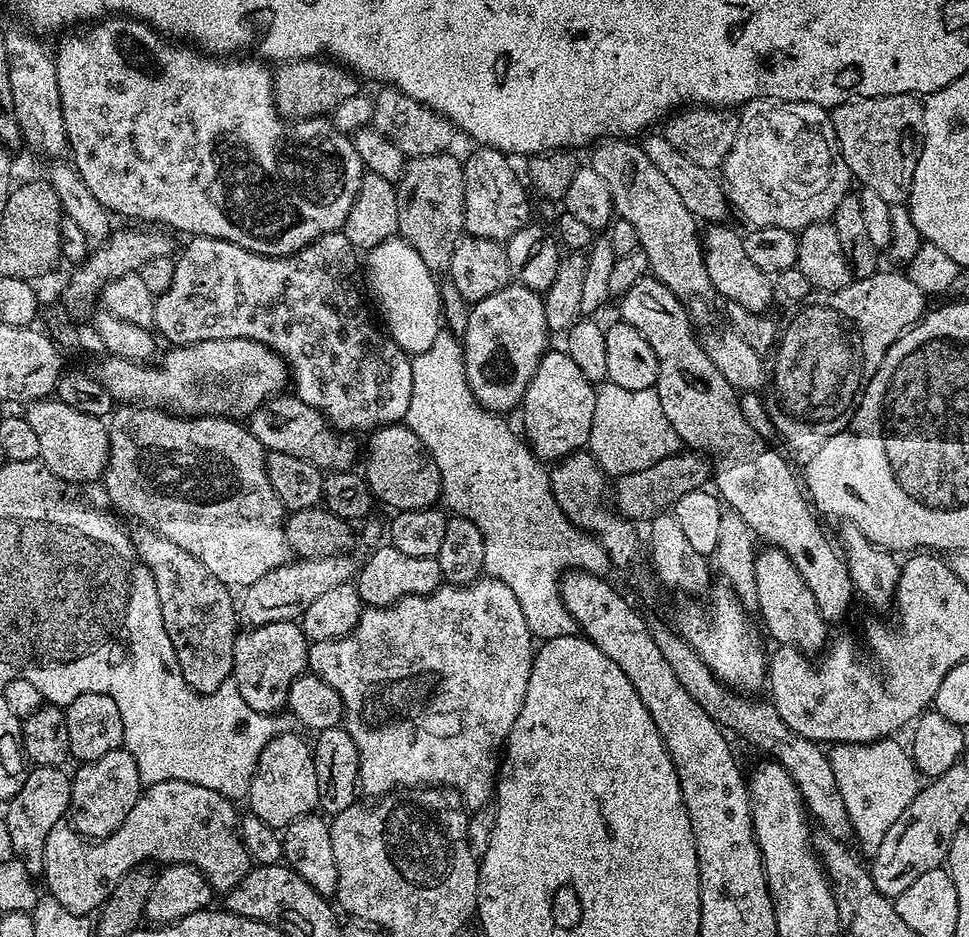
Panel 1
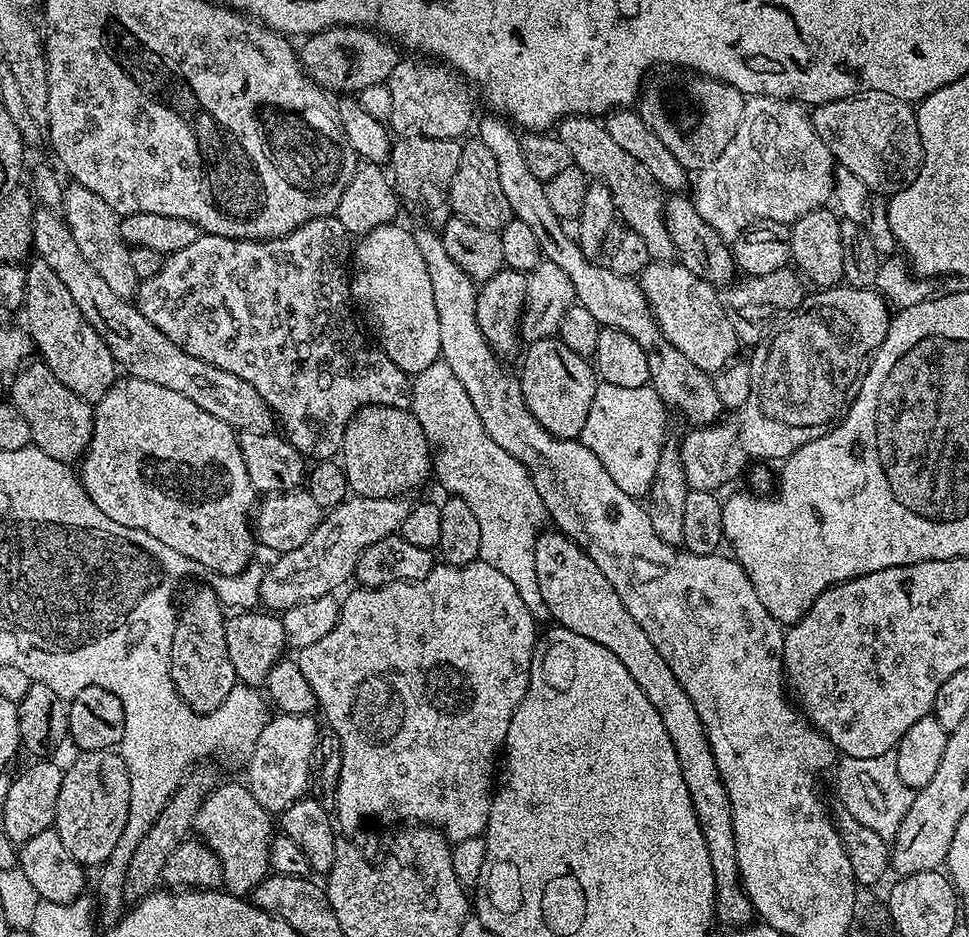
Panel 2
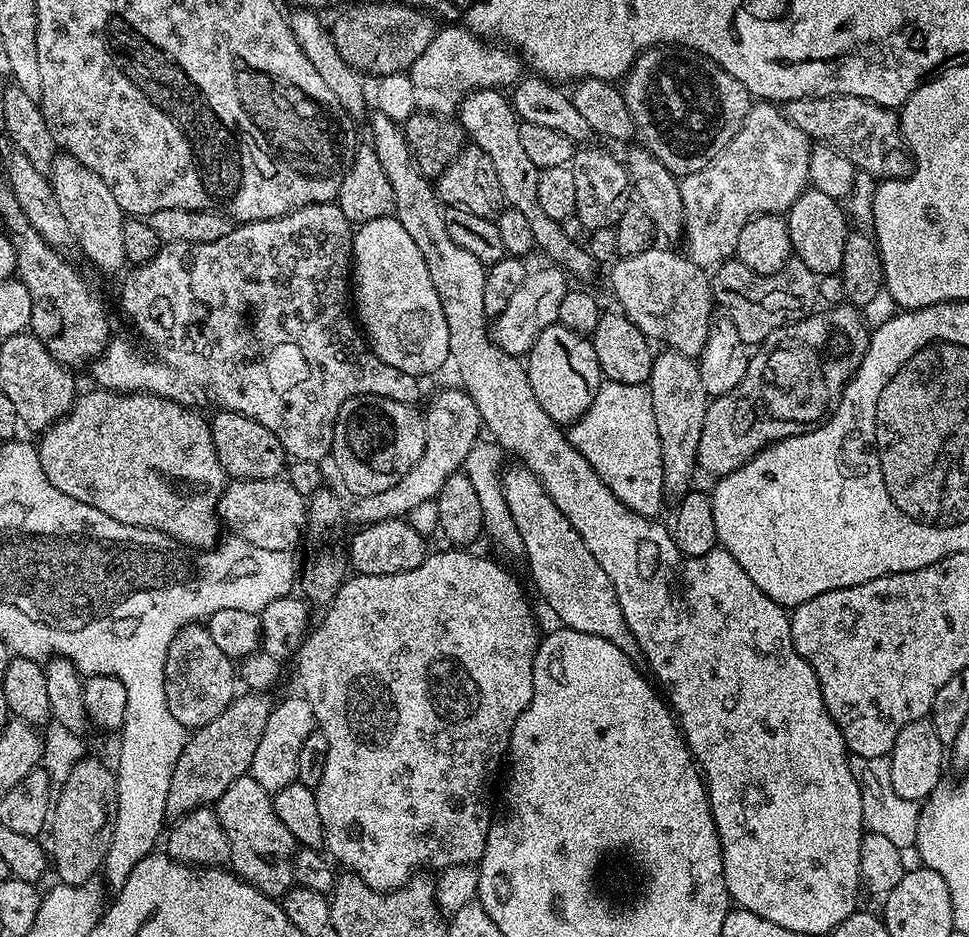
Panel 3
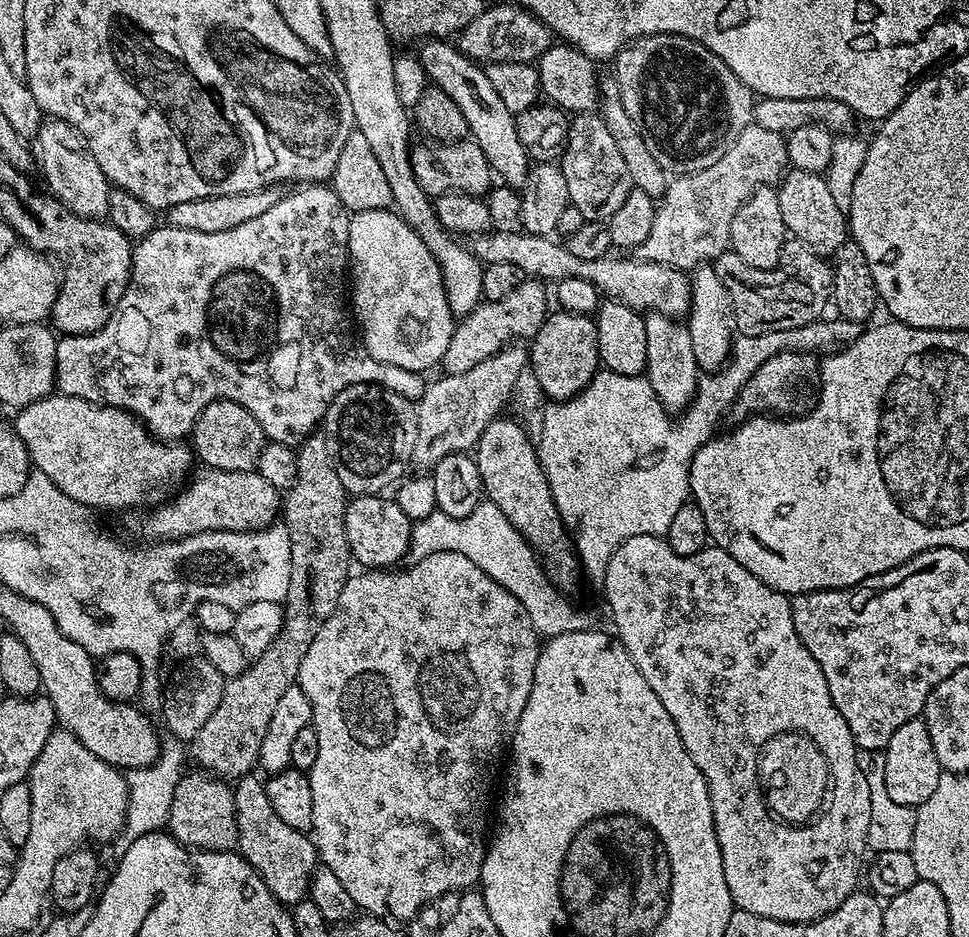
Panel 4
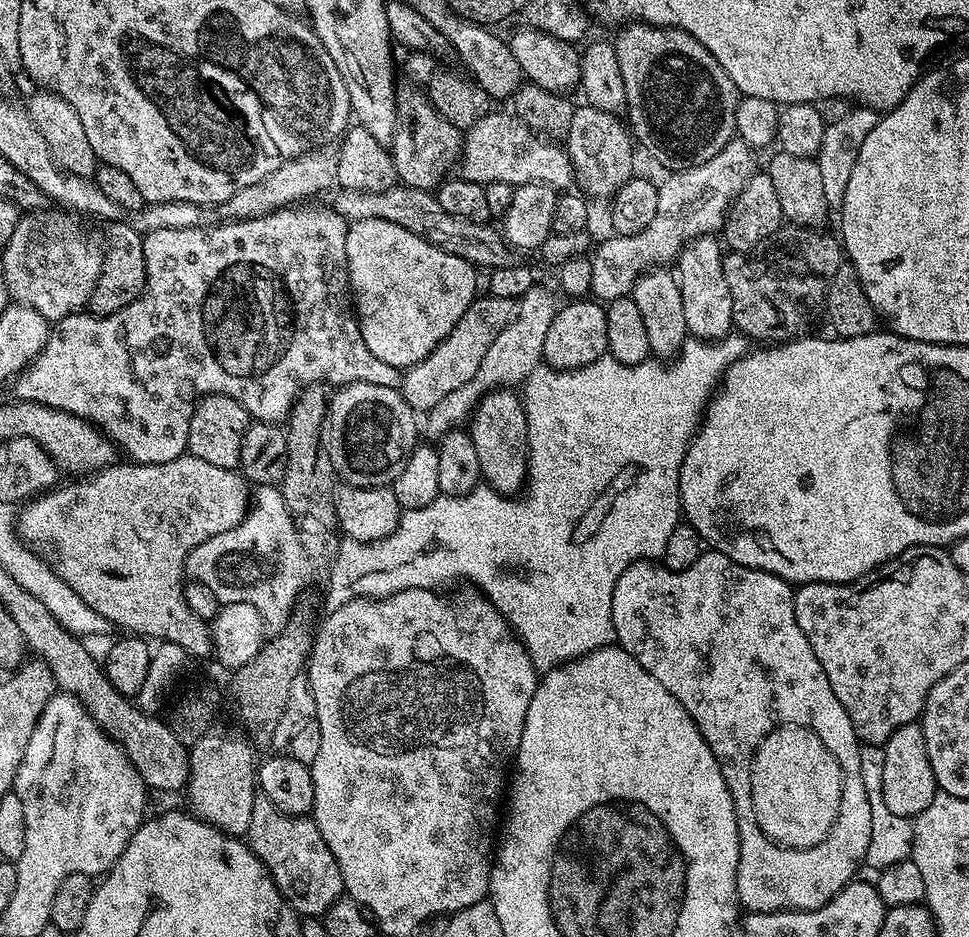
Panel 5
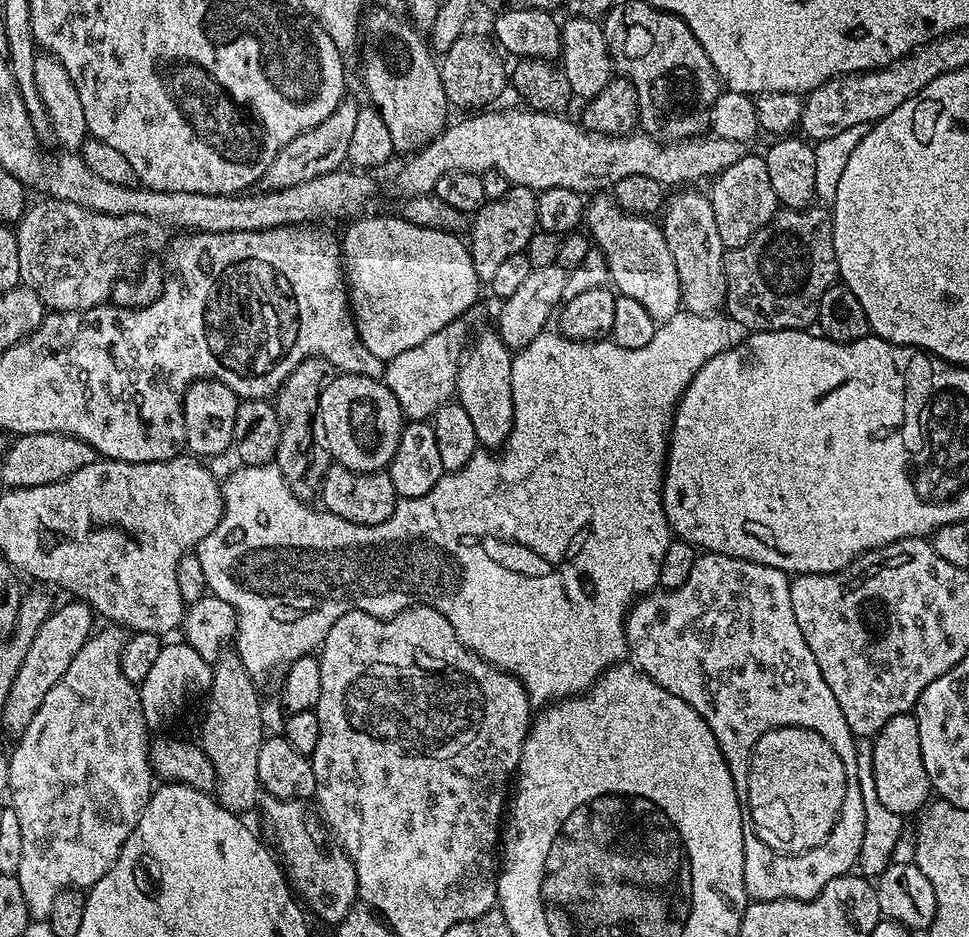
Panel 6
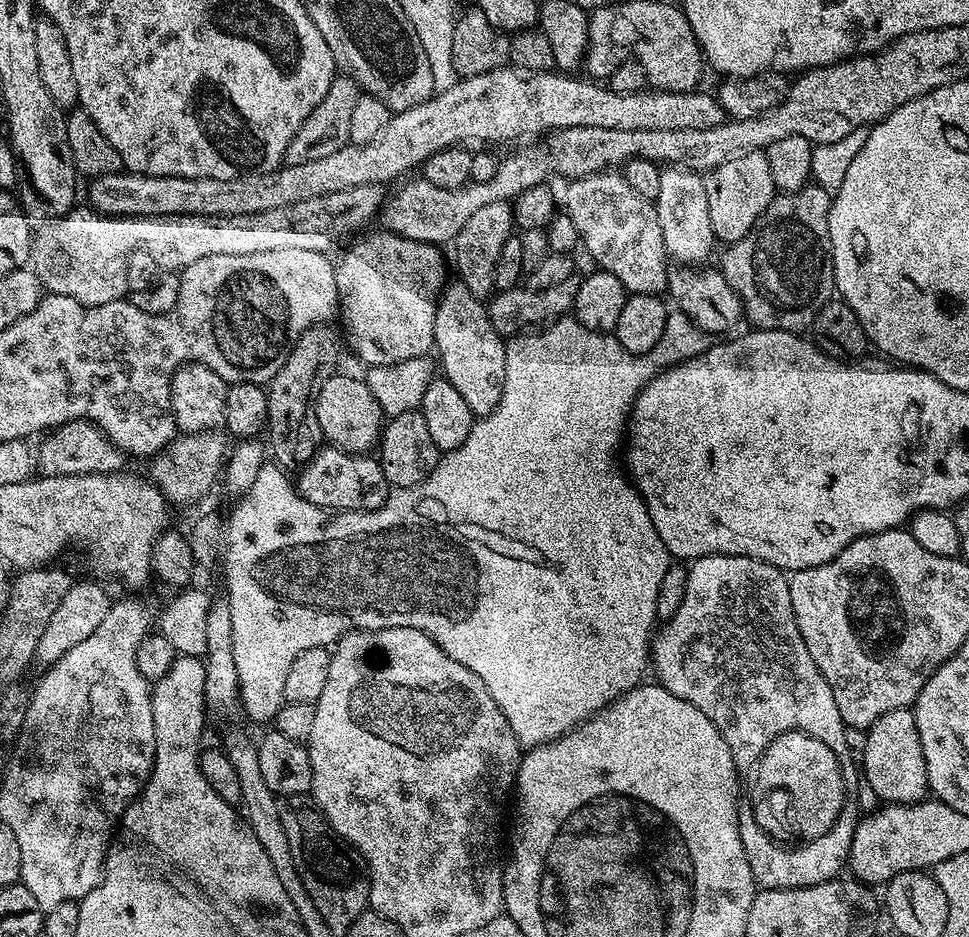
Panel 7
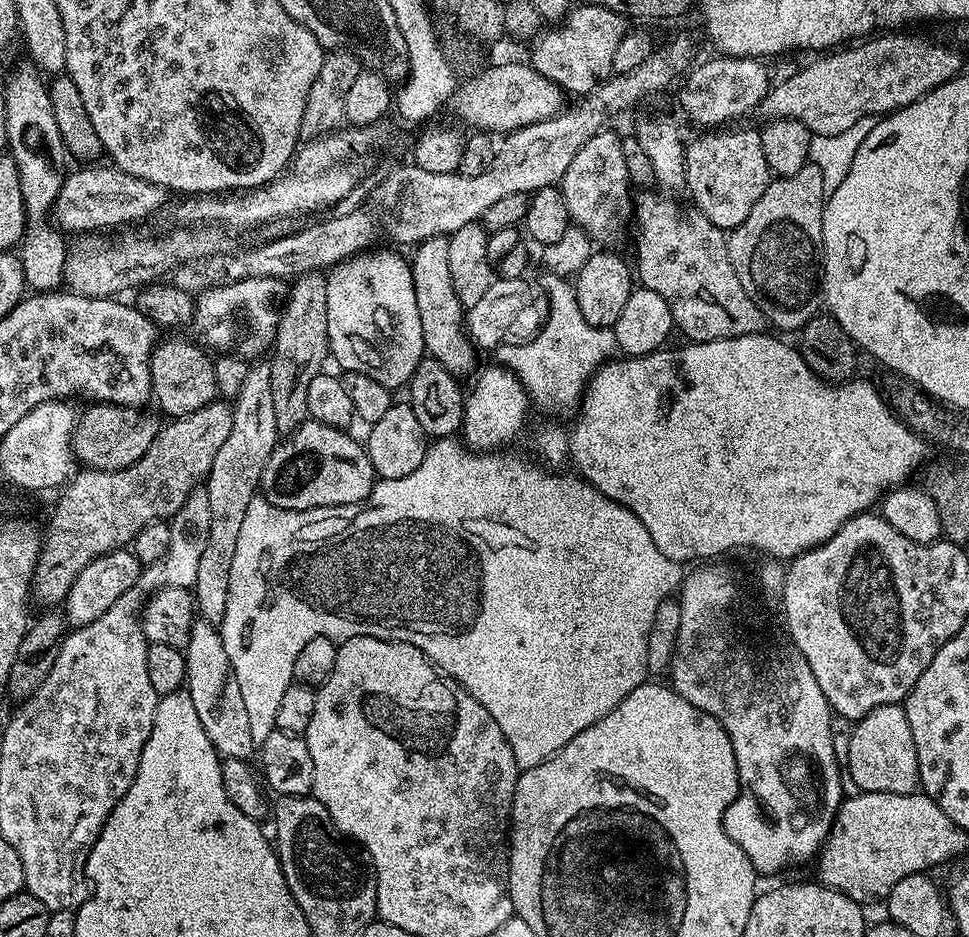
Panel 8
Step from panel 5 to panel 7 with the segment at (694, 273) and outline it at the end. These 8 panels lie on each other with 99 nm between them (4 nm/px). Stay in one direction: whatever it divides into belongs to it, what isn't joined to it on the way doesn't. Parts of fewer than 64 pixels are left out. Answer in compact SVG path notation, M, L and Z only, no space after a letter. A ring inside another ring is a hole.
M668 166L661 171L662 187L658 190L658 198L654 201L659 225L662 228L662 239L665 243L667 255L680 266L700 266L712 252L712 247L717 247L718 241L714 230L710 230L710 212L706 206L706 188L704 176L693 172L689 168Z

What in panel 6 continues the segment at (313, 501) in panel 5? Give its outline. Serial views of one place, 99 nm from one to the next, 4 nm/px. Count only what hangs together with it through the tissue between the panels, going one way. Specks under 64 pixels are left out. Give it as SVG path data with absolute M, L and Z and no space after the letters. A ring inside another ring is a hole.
M311 356L303 360L288 375L286 382L282 382L274 397L280 423L278 450L274 463L280 469L282 478L286 478L286 486L290 486L292 493L305 502L317 499L324 476L330 467L328 449L318 439L317 433L316 436L312 433L312 424L314 428L318 420L320 392L333 377L334 369L330 366L330 362L326 362L326 358Z

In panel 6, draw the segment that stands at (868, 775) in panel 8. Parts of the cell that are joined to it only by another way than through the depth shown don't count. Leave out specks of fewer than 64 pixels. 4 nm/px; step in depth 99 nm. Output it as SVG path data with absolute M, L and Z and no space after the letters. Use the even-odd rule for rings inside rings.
M898 714L890 718L890 722L886 722L886 726L882 726L882 730L876 733L872 740L872 749L874 750L874 786L878 790L878 799L881 800L882 806L886 806L886 810L894 810L894 814L899 816L915 817L929 803L932 792L932 783L928 781L926 765L922 763L922 745L918 738L918 722L915 715Z

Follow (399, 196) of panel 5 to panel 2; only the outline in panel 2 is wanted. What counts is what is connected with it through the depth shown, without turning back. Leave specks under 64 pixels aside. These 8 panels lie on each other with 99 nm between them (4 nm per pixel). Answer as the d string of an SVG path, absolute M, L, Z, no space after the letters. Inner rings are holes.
M672 260L648 264L646 270L641 272L640 285L665 338L686 355L694 366L715 374L727 368L732 359L737 357L740 339L722 308L715 285L698 278L683 264Z

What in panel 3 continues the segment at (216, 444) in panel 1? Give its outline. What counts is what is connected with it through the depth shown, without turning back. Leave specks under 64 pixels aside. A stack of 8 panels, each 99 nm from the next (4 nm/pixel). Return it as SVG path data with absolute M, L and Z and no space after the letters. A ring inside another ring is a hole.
M107 390L95 391L88 392L85 396L84 393L77 395L76 402L68 414L56 424L50 425L39 437L40 461L46 478L50 478L50 482L54 482L54 486L58 486L58 490L62 490L62 494L70 494L70 498L78 498L78 502L86 502L86 506L94 506L94 510L102 510L102 514L110 514L110 518L114 518L126 526L158 530L193 550L217 547L218 541L221 539L220 532L222 533L222 521L218 515L220 496L229 483L230 477L224 471L222 462L219 461L218 454L215 452L214 438L211 436L211 423L207 419L204 421L198 413L192 412L196 410L191 407L175 404L164 396L154 396L150 392L125 394Z

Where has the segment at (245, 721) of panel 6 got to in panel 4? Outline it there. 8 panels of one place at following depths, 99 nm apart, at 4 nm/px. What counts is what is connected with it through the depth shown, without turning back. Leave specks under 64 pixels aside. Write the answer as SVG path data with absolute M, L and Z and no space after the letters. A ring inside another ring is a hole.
M211 774L181 775L174 790L167 831L190 850L198 852L234 852L238 848L236 794L225 781Z

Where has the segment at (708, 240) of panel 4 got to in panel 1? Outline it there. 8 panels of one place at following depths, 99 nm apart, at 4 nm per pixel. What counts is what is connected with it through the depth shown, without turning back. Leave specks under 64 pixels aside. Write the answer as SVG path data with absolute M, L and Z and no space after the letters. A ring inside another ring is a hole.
M765 98L762 100L751 100L748 104L743 105L739 109L738 115L740 117L738 138L734 138L734 146L722 165L722 173L724 172L724 176L722 175L724 192L728 195L728 203L734 209L735 215L737 212L748 223L748 226L752 228L778 226L782 230L790 230L794 233L799 233L801 228L817 224L823 220L831 221L838 202L842 202L842 198L849 195L850 188L848 188L848 183L853 183L854 177L840 153L829 109L817 104L811 104L810 102L802 102L801 100L770 100Z

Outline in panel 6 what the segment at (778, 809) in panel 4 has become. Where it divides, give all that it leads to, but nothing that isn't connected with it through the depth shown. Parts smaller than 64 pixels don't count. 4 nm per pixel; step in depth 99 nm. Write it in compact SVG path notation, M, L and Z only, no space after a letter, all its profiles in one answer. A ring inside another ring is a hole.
M775 728L762 734L752 751L746 781L746 808L756 837L782 856L801 856L803 852L820 848L838 822L847 785L848 769L844 767L842 758L834 754L834 746L830 746L830 742L826 742L826 738L813 728Z

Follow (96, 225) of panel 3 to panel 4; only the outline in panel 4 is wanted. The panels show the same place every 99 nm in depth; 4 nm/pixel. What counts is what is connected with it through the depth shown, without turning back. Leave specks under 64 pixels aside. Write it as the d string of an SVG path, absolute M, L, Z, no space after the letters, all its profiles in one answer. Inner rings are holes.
M45 119L34 139L38 153L38 168L44 171L47 191L62 202L74 214L89 218L104 218L108 215L110 185L102 166L94 162L88 145L80 137L80 131L61 120ZM40 151L40 152L39 152Z

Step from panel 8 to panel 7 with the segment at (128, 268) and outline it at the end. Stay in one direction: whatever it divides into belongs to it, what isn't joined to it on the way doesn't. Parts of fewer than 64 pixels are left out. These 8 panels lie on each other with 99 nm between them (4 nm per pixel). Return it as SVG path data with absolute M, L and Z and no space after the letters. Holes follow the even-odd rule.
M371 184L370 186L350 186L350 190L338 190L338 194L322 194L322 198L306 198L306 202L294 202L290 206L278 206L278 210L266 210L258 214L242 214L241 216L105 216L91 207L73 207L72 211L65 216L49 219L41 228L35 229L30 249L30 268L40 280L40 287L45 293L54 296L69 296L74 302L82 302L86 306L102 306L115 300L125 299L128 288L128 259L139 250L143 244L148 244L148 252L152 260L160 270L182 270L190 266L190 262L198 262L198 258L210 258L210 254L262 254L262 250L314 250L315 252L327 253L328 244L336 244L343 236L351 234L355 228L368 224L377 219L378 213L383 209L386 199L386 188L382 184Z

